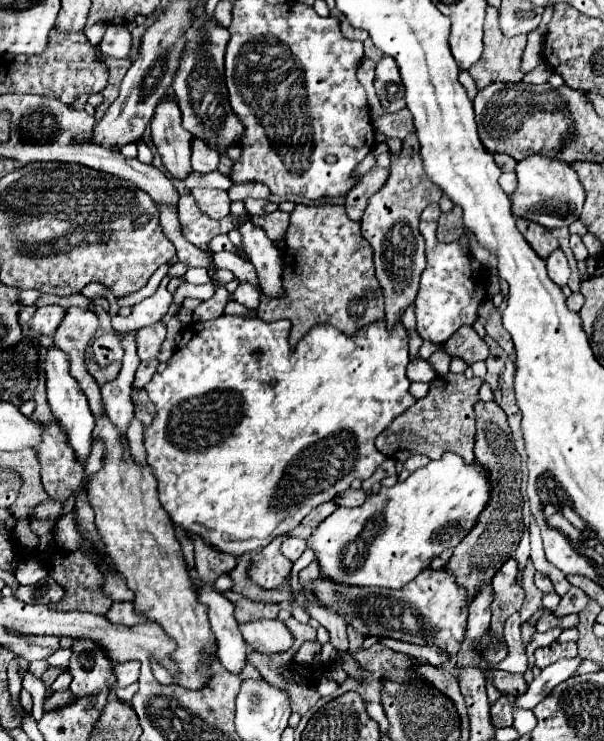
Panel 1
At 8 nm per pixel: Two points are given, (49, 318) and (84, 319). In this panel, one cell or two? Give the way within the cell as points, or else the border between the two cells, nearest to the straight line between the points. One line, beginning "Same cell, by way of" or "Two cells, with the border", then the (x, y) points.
Two cells, with the border (52, 336), (52, 334), (55, 333), (55, 331), (57, 330), (57, 327), (59, 327), (60, 322), (63, 320), (66, 310)

